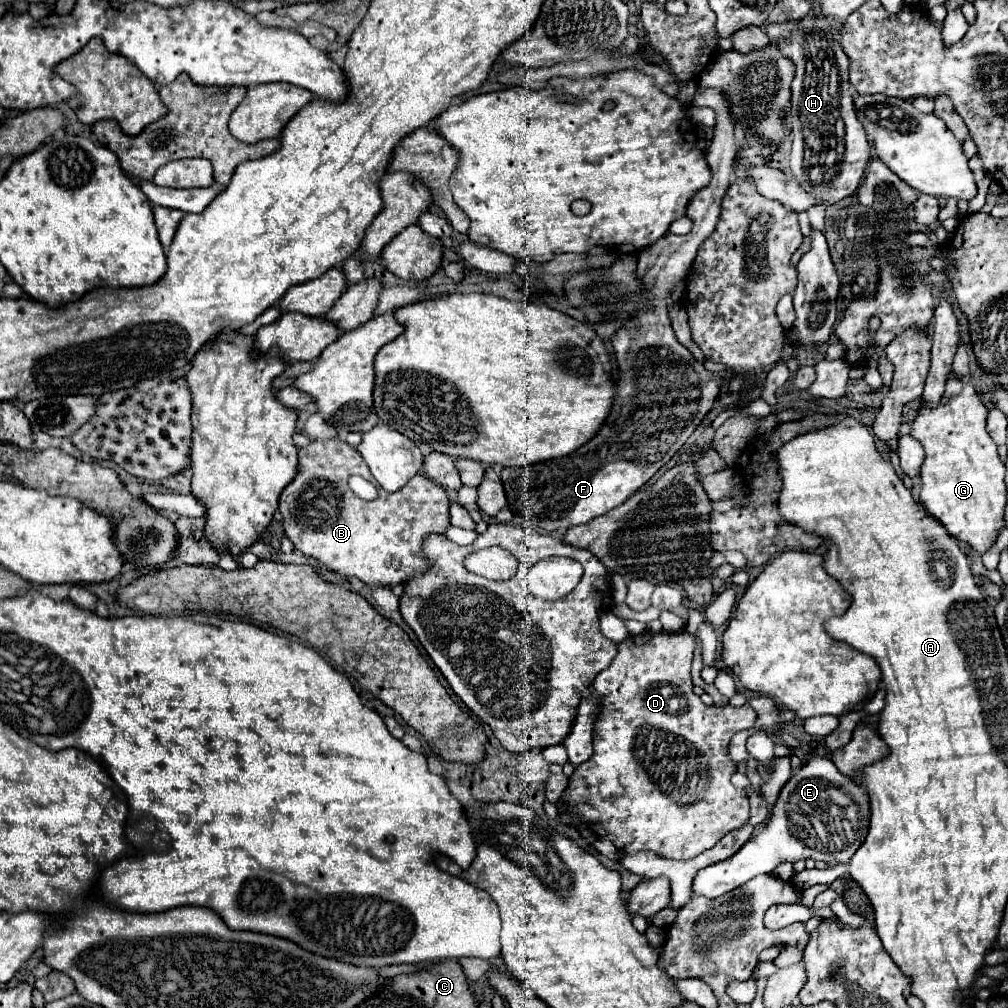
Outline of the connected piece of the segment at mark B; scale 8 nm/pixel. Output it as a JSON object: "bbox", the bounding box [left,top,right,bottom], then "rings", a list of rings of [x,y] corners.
{"bbox":[279,438,449,586],"rings":[[[341,438],[333,440],[317,440],[299,450],[299,470],[293,482],[281,492],[279,512],[283,516],[285,536],[295,544],[299,552],[309,558],[315,558],[327,570],[341,574],[343,578],[359,578],[363,584],[371,586],[399,586],[429,570],[429,560],[423,558],[423,540],[429,534],[445,534],[449,528],[449,498],[441,486],[437,486],[427,476],[413,476],[409,484],[401,490],[389,494],[385,490],[377,490],[375,500],[361,500],[349,486],[349,476],[359,474],[373,480],[365,460],[359,456],[355,448],[351,448]]]}

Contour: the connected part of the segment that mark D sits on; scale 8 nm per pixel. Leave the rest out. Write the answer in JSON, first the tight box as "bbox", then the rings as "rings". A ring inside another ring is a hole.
{"bbox":[559,630,757,860],"rings":[[[685,630],[675,634],[645,632],[619,644],[619,652],[611,666],[597,674],[591,686],[603,700],[603,710],[595,722],[595,752],[589,762],[575,768],[559,800],[559,814],[565,818],[563,824],[587,824],[599,838],[611,840],[623,854],[649,850],[661,858],[689,860],[713,848],[727,832],[749,820],[749,798],[743,790],[739,798],[737,788],[731,784],[737,764],[729,758],[727,748],[735,732],[755,724],[757,712],[749,704],[739,708],[731,704],[705,706],[693,692],[693,650],[695,638]]]}

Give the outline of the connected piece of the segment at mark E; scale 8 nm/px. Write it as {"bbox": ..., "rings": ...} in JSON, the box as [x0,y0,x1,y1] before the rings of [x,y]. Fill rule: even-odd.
{"bbox":[693,756,869,898],"rings":[[[813,756],[809,758],[781,788],[779,798],[773,808],[773,816],[769,820],[769,826],[765,826],[755,838],[751,838],[737,854],[733,854],[729,860],[717,862],[713,866],[707,866],[699,870],[695,882],[693,882],[693,892],[699,896],[707,898],[717,898],[721,894],[727,894],[747,880],[755,878],[757,874],[771,874],[779,864],[783,862],[797,862],[797,860],[823,860],[829,866],[849,862],[861,842],[865,842],[865,834],[869,830],[869,794],[863,790],[857,782],[851,778],[843,776],[837,766],[829,758]]]}

